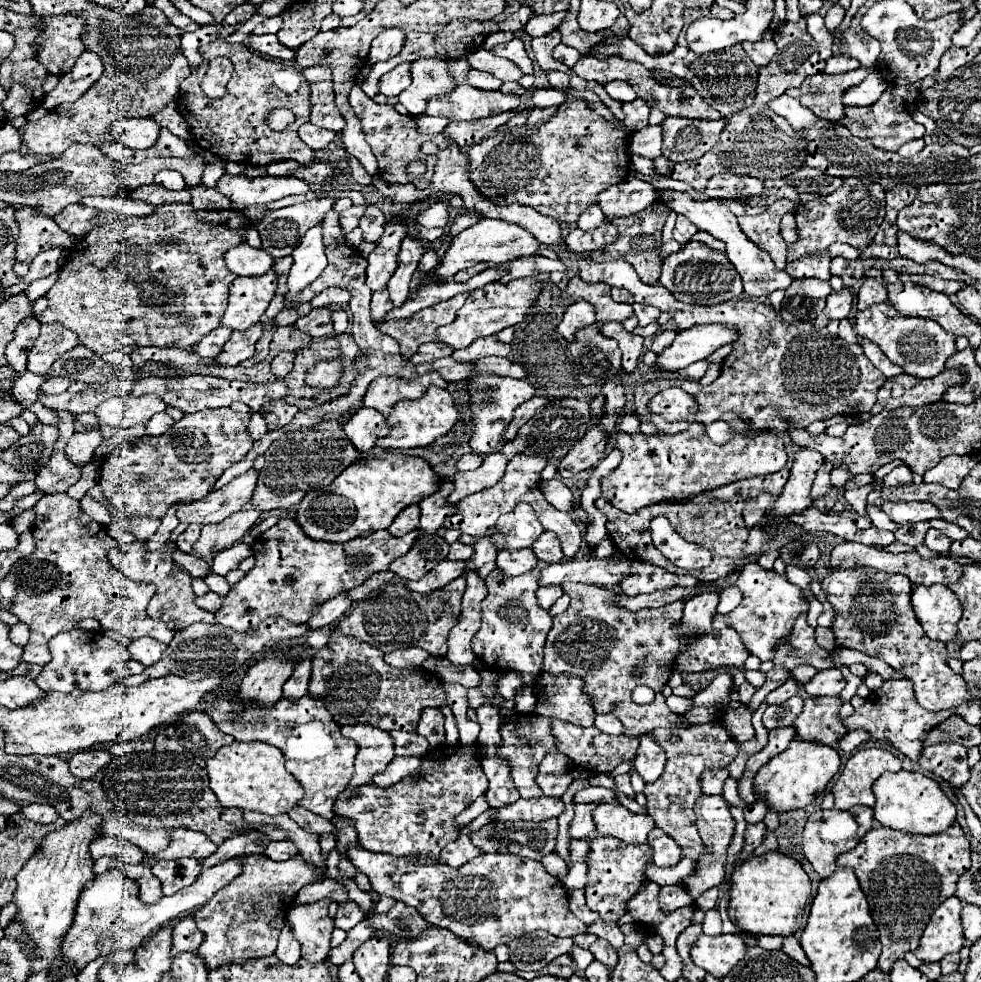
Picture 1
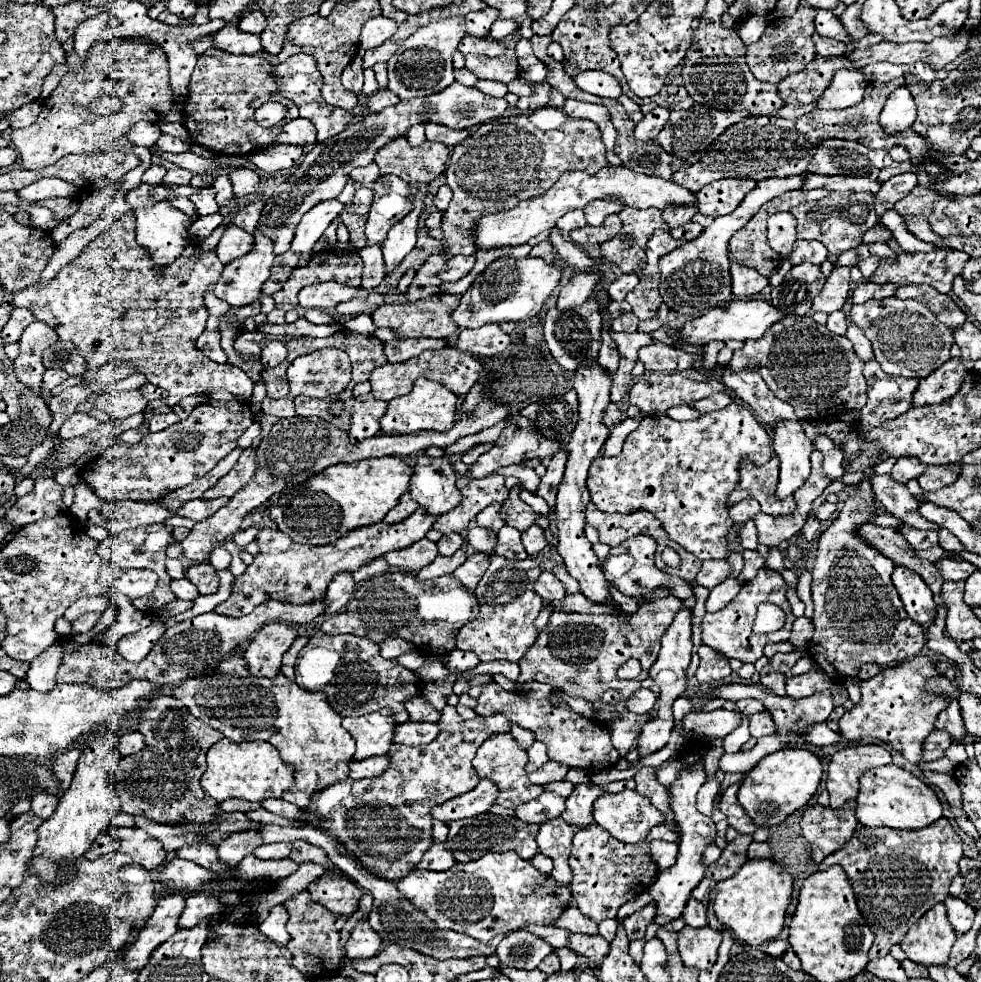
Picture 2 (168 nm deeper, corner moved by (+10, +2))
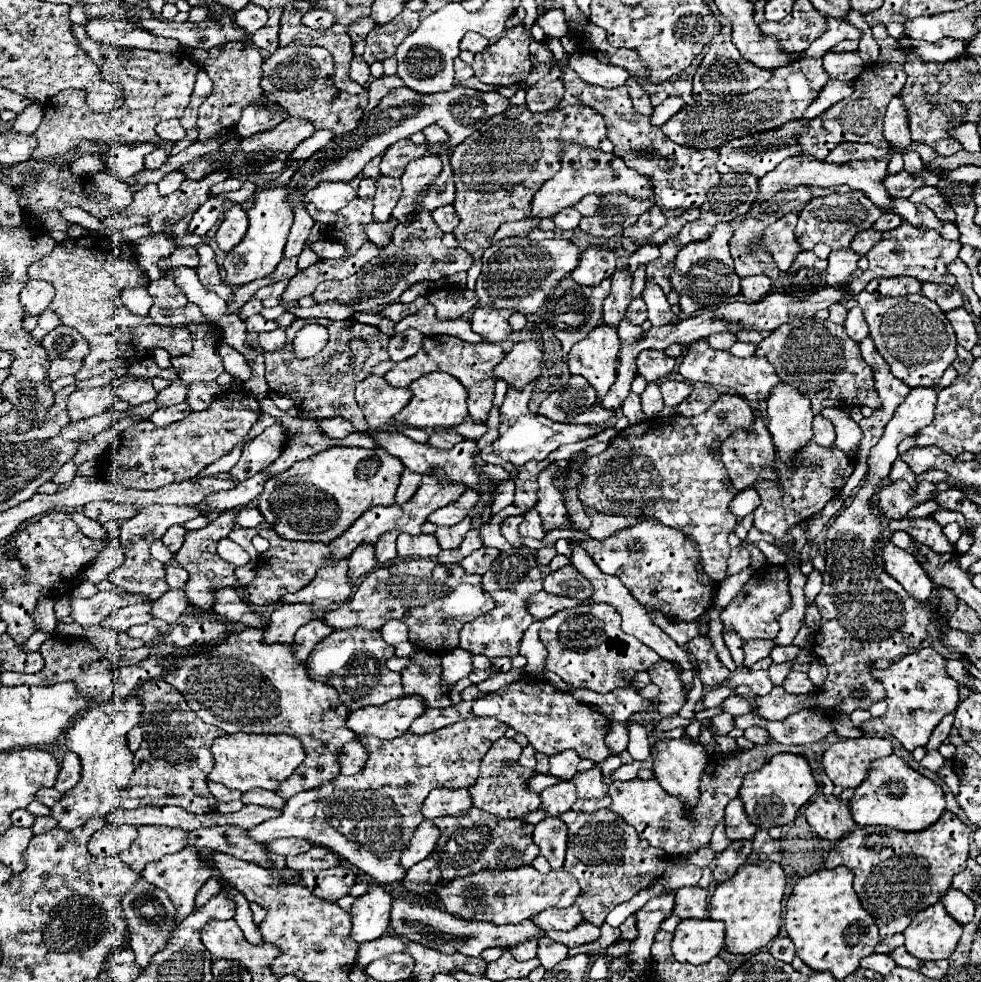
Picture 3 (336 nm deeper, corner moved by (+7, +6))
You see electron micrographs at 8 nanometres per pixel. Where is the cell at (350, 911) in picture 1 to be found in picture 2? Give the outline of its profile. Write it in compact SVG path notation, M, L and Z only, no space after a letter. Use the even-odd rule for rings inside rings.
M326 869L322 877L308 885L308 893L312 901L324 905L336 915L350 915L358 907L358 899L362 895L356 883L338 869Z

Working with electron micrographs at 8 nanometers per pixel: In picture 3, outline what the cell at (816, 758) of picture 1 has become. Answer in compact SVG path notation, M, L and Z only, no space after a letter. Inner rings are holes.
M795 753L773 755L763 769L747 773L739 797L745 805L745 813L757 827L771 829L777 825L787 825L795 819L801 805L805 805L817 793L817 783L807 757Z

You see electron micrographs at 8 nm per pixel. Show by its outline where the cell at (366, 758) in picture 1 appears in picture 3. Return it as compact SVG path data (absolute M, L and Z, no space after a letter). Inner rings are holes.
M405 695L405 697L393 699L385 705L379 705L379 707L363 707L359 711L353 711L347 717L347 727L363 737L373 735L377 739L395 739L395 737L403 735L409 729L409 725L415 721L415 717L419 717L423 711L425 711L425 705L419 695Z

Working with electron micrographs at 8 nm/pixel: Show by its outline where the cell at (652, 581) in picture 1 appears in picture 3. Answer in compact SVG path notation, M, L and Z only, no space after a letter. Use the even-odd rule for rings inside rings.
M657 519L627 527L607 539L579 541L579 545L593 557L597 567L621 579L631 595L649 611L659 609L669 621L695 621L713 607L715 583L701 583L695 573L699 551L677 529L663 525Z

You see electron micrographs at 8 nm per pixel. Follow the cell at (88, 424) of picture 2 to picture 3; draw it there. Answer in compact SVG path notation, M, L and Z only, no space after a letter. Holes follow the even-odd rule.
M105 385L99 389L87 389L87 391L75 391L69 397L69 417L71 421L81 421L93 415L103 413L113 403L119 403L119 395L113 391L113 385Z

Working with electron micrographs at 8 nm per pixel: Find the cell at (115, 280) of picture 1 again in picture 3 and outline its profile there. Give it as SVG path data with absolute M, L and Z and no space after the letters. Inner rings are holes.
M83 235L59 243L51 255L43 257L29 269L29 279L41 279L55 287L55 297L49 309L59 315L63 325L77 329L89 343L89 355L75 379L91 379L113 367L129 367L151 357L157 347L165 349L171 357L189 355L193 351L193 325L205 321L205 315L197 305L185 305L187 325L165 327L149 323L149 317L135 315L121 303L121 293L125 289L149 285L149 277L143 273L139 261L135 261L131 249L133 247L125 241L109 241L107 235ZM115 261L129 261L129 267Z

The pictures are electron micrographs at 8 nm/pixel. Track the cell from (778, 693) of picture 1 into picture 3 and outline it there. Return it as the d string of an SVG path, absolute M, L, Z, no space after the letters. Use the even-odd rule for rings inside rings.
M729 695L723 701L721 707L723 707L725 713L731 713L731 715L745 715L745 713L751 713L753 711L749 699L747 697L741 697L741 695Z

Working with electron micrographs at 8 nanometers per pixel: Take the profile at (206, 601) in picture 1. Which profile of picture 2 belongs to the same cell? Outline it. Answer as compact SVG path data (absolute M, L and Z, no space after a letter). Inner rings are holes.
M172 579L172 581L170 581L170 589L172 589L172 593L174 593L178 599L194 601L194 599L198 597L196 587L194 587L188 579Z

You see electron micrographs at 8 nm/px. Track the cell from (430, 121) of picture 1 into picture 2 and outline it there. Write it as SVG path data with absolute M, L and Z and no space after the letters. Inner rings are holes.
M414 125L414 127L408 131L406 139L408 139L410 145L414 145L414 147L422 145L422 143L426 141L426 137L424 137L424 125Z

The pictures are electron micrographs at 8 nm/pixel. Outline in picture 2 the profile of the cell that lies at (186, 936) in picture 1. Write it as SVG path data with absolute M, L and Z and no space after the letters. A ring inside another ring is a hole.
M206 891L192 893L188 897L188 901L186 901L186 909L184 909L182 917L180 917L180 929L190 929L192 925L196 925L202 919L212 917L212 915L216 915L220 911L222 911L220 903L212 893L206 893Z

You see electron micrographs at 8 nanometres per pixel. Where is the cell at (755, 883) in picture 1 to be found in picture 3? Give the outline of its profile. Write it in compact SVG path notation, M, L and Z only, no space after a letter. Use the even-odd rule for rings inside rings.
M759 861L759 865L741 865L741 869L729 881L715 887L715 893L709 901L709 917L725 923L725 949L729 953L745 955L765 947L773 937L777 937L781 927L785 885L785 873L779 863Z

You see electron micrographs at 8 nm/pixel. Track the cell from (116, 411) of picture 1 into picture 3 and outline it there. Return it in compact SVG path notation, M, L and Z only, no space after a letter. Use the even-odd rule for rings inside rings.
M133 379L123 381L119 387L115 387L115 391L131 407L137 407L141 403L153 401L155 395L157 395L157 391L153 389L151 383L147 383L147 381L133 381Z

